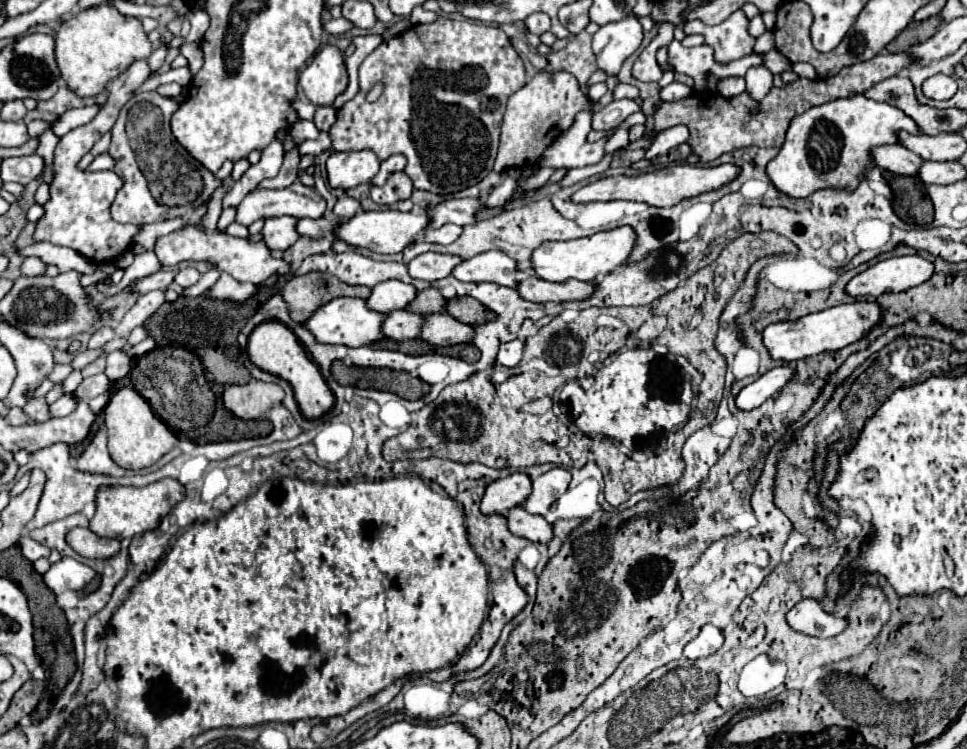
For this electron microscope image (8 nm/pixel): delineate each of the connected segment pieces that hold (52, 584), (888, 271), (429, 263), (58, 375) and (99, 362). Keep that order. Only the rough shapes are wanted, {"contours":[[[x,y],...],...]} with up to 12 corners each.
{"contours":[[[63,556],[43,574],[55,594],[81,590],[93,576],[91,566]],[[893,256],[853,276],[853,298],[903,292],[929,280],[921,256]],[[425,252],[409,262],[409,274],[435,282],[451,274],[459,256]],[[55,364],[47,380],[63,382],[73,368],[69,364]],[[105,354],[83,368],[83,376],[105,370]]]}

